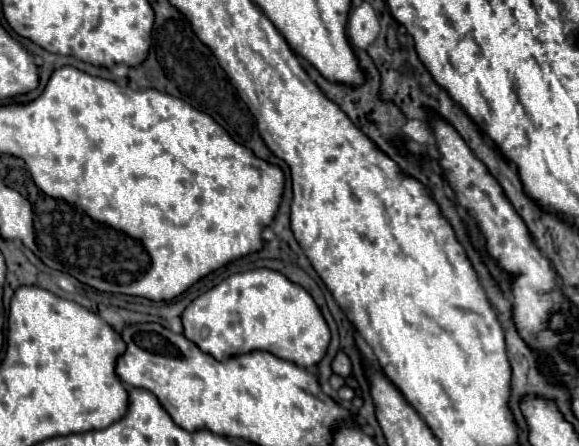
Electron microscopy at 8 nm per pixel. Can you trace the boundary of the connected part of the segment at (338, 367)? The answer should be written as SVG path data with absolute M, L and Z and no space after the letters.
M339 351L332 362L332 371L343 378L347 378L352 372L352 364L347 355Z

